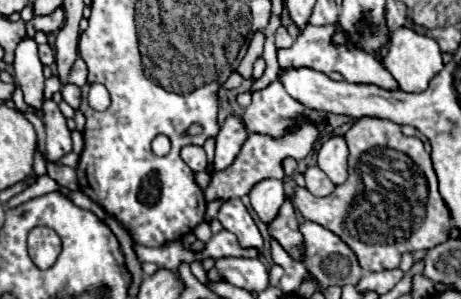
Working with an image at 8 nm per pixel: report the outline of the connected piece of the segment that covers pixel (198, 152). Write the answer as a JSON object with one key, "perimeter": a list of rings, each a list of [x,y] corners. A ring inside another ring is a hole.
{"perimeter":[[[184,146],[180,156],[194,172],[206,170],[206,166],[208,166],[208,158],[206,158],[206,152],[202,146]]]}

